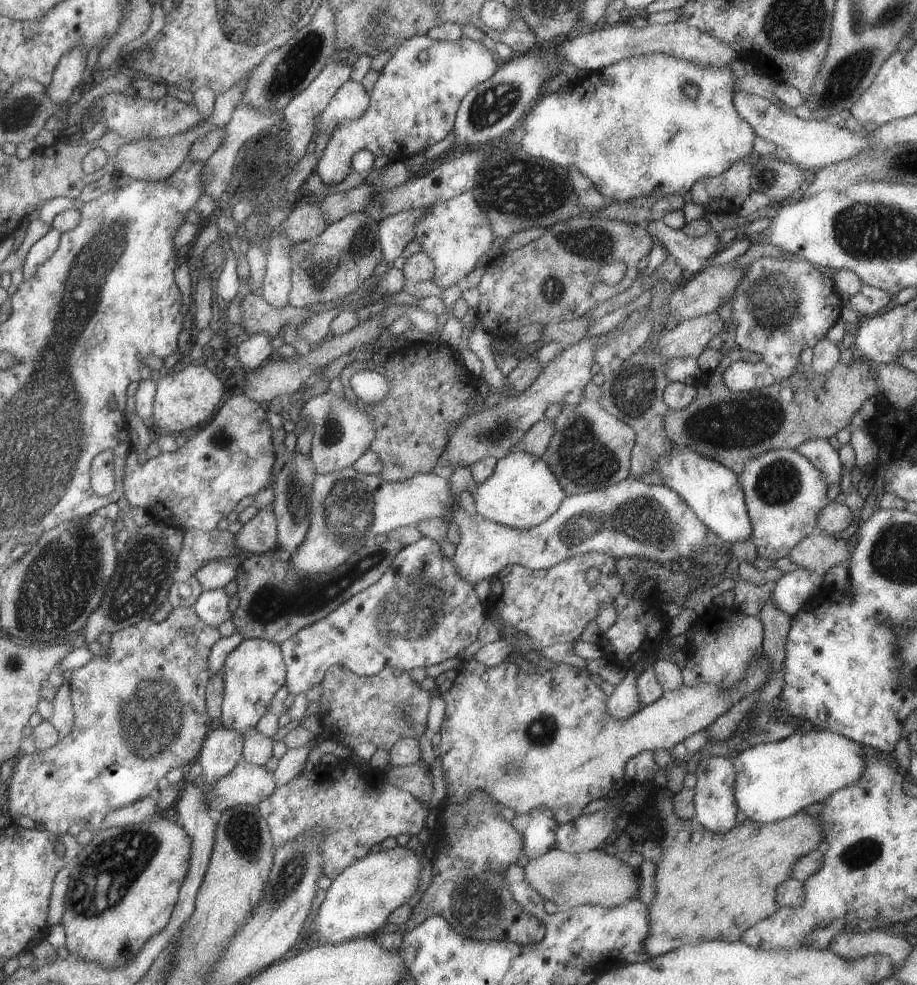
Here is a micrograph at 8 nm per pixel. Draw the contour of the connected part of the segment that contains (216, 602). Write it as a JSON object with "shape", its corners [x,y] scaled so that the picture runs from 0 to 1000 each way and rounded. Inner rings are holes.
{"shape":[[[239,597],[239,599],[220,599],[209,616],[219,631],[237,638],[251,629],[252,621],[248,613],[250,605]]]}

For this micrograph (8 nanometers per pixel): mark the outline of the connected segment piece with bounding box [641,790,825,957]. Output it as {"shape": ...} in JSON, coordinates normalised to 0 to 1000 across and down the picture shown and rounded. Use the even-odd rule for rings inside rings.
{"shape":[[[721,802],[716,808],[712,808],[714,822],[716,822],[716,828],[721,832],[722,849],[721,851],[721,871],[719,875],[715,876],[713,882],[712,895],[714,898],[714,910],[712,914],[708,916],[706,920],[706,930],[708,930],[708,946],[706,946],[706,952],[701,956],[699,963],[701,966],[706,966],[708,971],[719,971],[722,969],[727,969],[727,966],[734,966],[738,964],[740,960],[756,960],[757,958],[764,958],[771,955],[788,955],[788,956],[799,956],[805,955],[808,952],[808,948],[815,944],[821,938],[830,936],[833,932],[841,930],[845,924],[848,923],[848,919],[845,916],[845,901],[850,899],[851,895],[856,895],[860,890],[863,890],[863,881],[865,877],[882,867],[885,863],[891,861],[891,857],[894,855],[900,855],[900,849],[897,849],[897,843],[895,843],[895,835],[891,828],[883,828],[877,823],[871,823],[862,828],[860,830],[855,830],[854,832],[846,832],[840,836],[828,836],[823,832],[817,832],[812,830],[808,837],[802,837],[799,841],[793,843],[790,846],[775,845],[771,841],[767,841],[764,837],[756,831],[745,832],[740,831],[736,825],[734,825],[734,818],[732,817],[732,804],[730,802]]]}

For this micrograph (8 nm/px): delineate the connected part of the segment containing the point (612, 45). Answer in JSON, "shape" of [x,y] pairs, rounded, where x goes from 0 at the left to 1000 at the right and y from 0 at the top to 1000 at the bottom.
{"shape":[[[686,20],[666,25],[654,25],[641,35],[627,34],[619,39],[611,40],[600,45],[587,46],[575,55],[561,56],[553,61],[544,63],[543,69],[538,77],[519,85],[503,101],[493,134],[495,144],[498,146],[538,146],[546,138],[554,136],[570,122],[576,112],[579,112],[590,97],[590,90],[603,77],[611,74],[610,65],[615,63],[631,71],[647,73],[655,71],[661,67],[675,63],[680,59],[695,58],[703,54],[723,54],[734,59],[751,61],[760,67],[780,67],[780,69],[795,69],[802,77],[802,83],[806,85],[807,91],[817,95],[828,96],[830,99],[846,105],[847,97],[844,93],[846,84],[836,76],[818,71],[805,53],[791,43],[762,32],[760,28],[738,22],[711,23],[704,27],[688,26]]]}

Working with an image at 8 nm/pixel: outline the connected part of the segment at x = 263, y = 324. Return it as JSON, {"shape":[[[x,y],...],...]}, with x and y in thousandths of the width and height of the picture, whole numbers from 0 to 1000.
{"shape":[[[269,297],[261,308],[261,319],[263,321],[262,330],[276,339],[285,337],[294,344],[298,344],[304,338],[309,329],[318,329],[326,331],[327,327],[335,327],[342,315],[338,312],[317,313],[313,310],[306,315],[298,313],[291,309],[282,297]]]}

